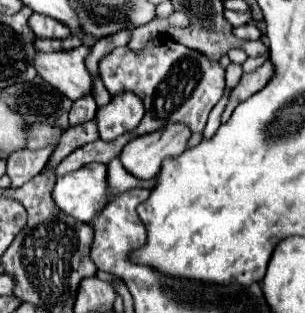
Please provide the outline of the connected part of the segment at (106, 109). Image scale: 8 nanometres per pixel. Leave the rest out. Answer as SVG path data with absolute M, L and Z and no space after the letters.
M124 92L116 94L106 106L100 106L96 112L96 126L102 140L114 140L124 132L130 132L140 124L144 116L144 104L136 94Z

